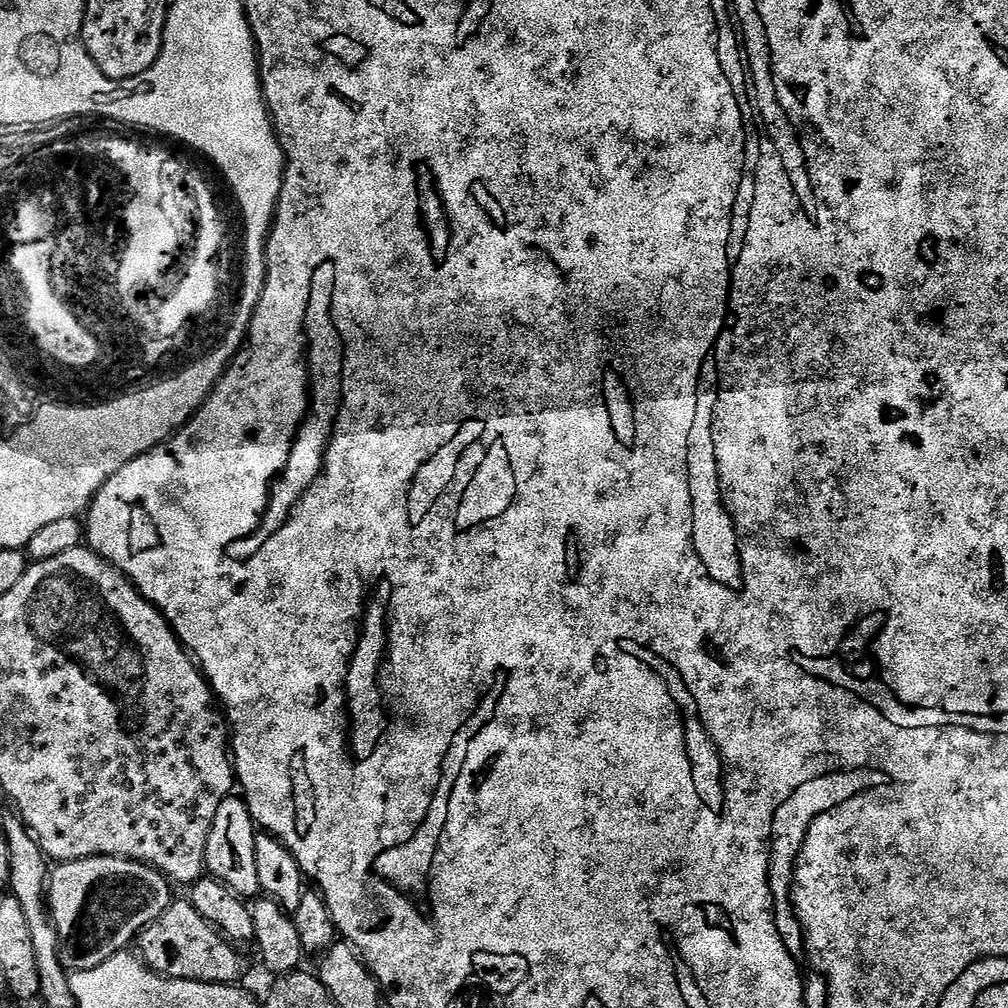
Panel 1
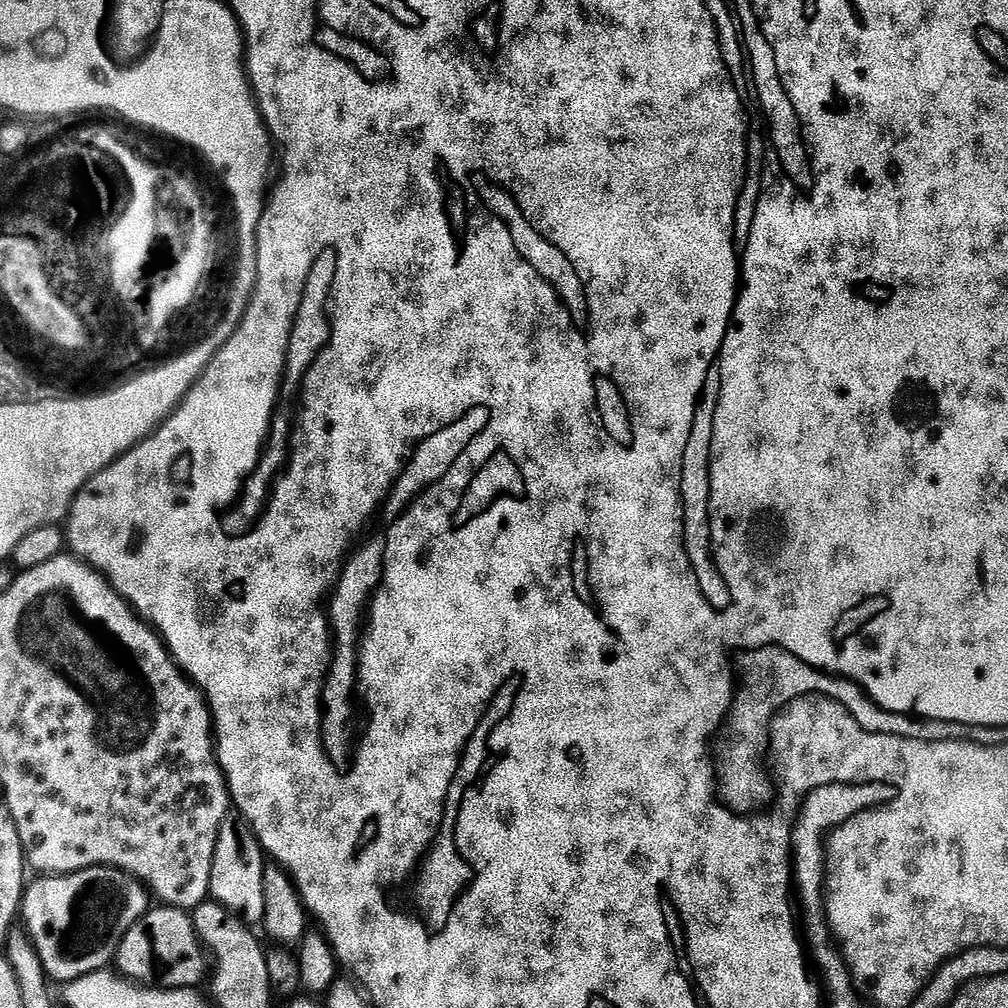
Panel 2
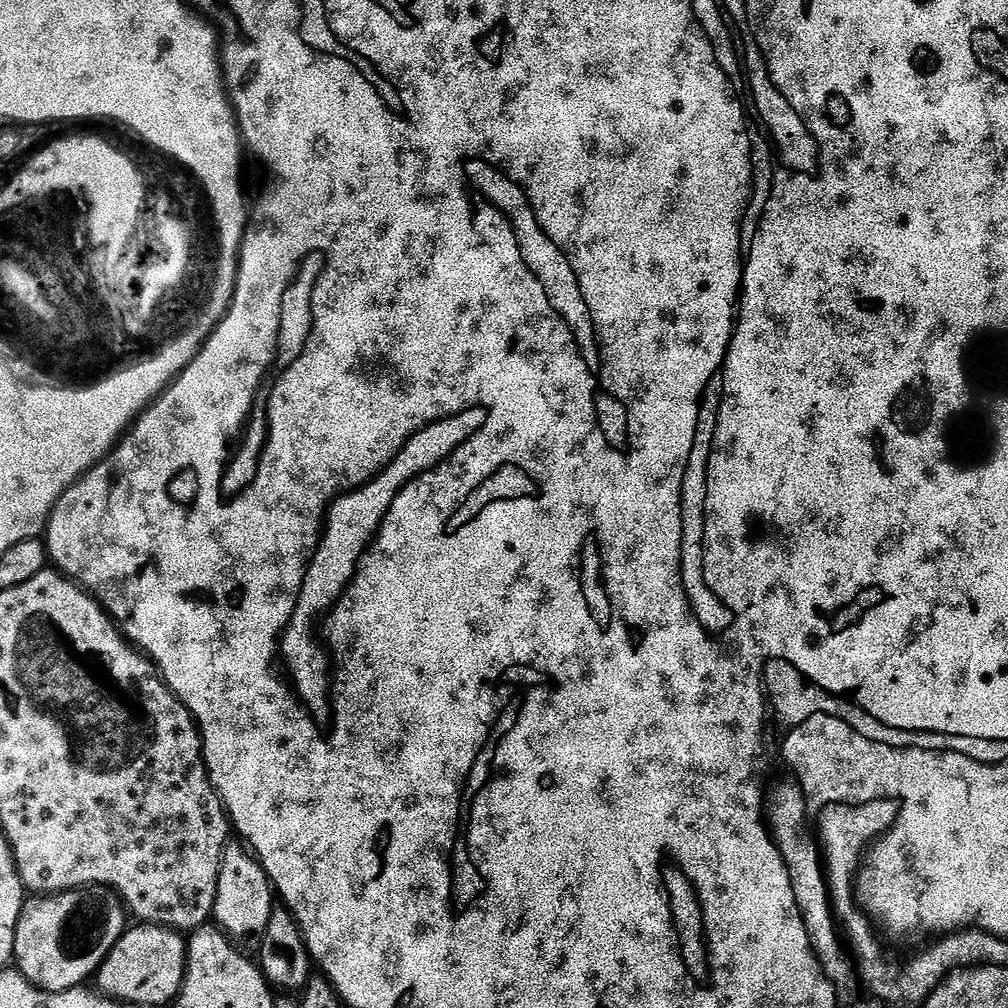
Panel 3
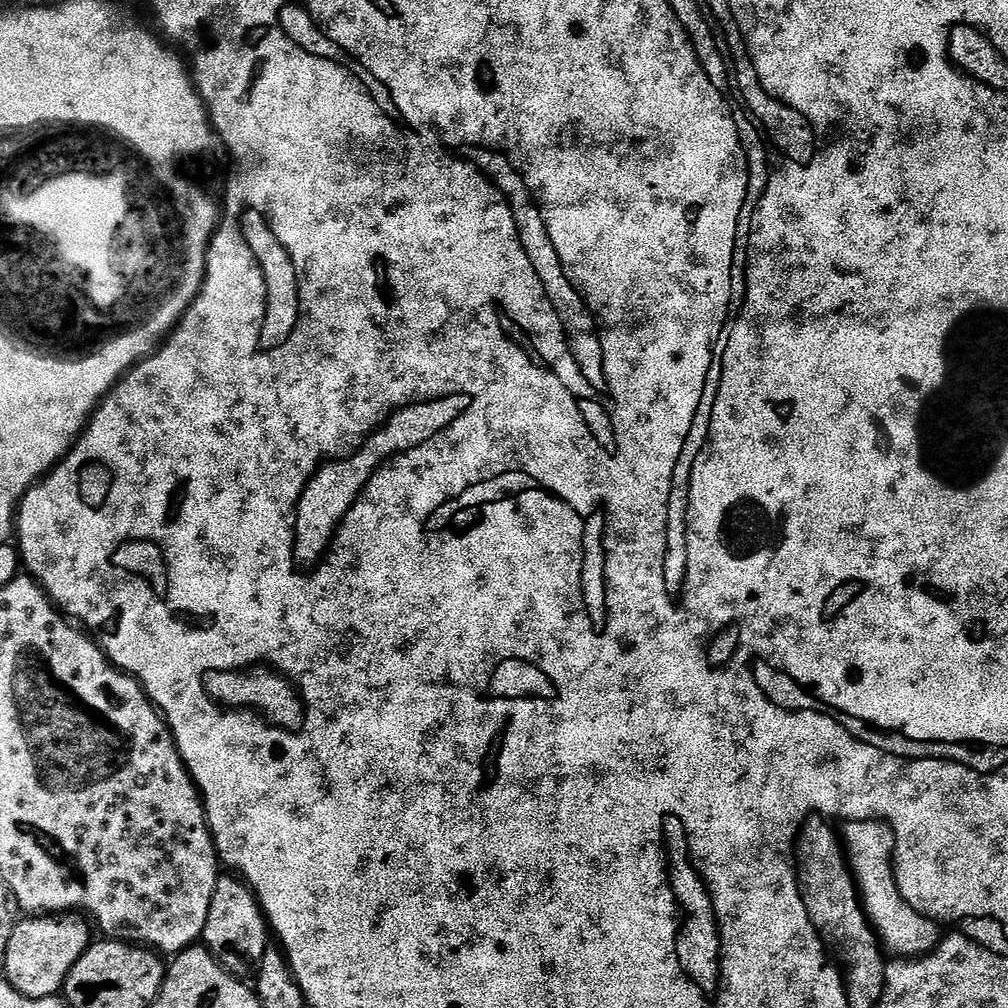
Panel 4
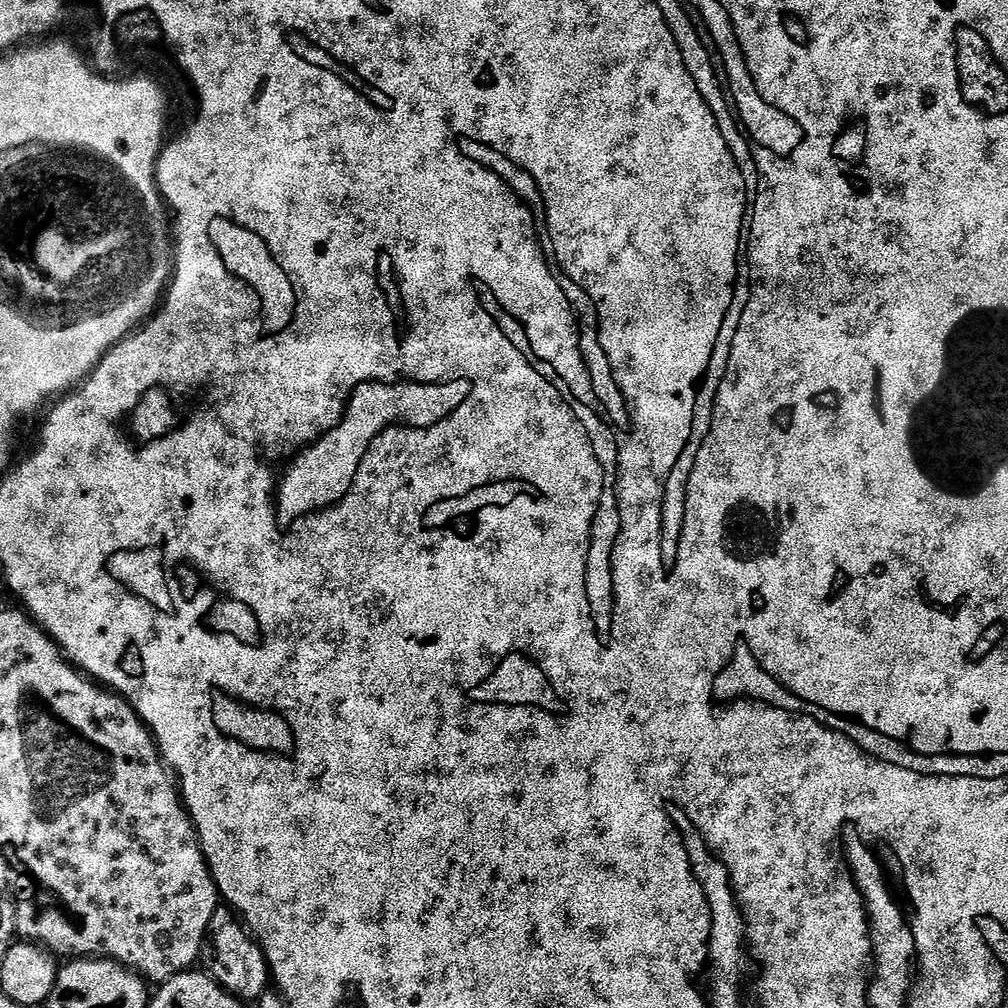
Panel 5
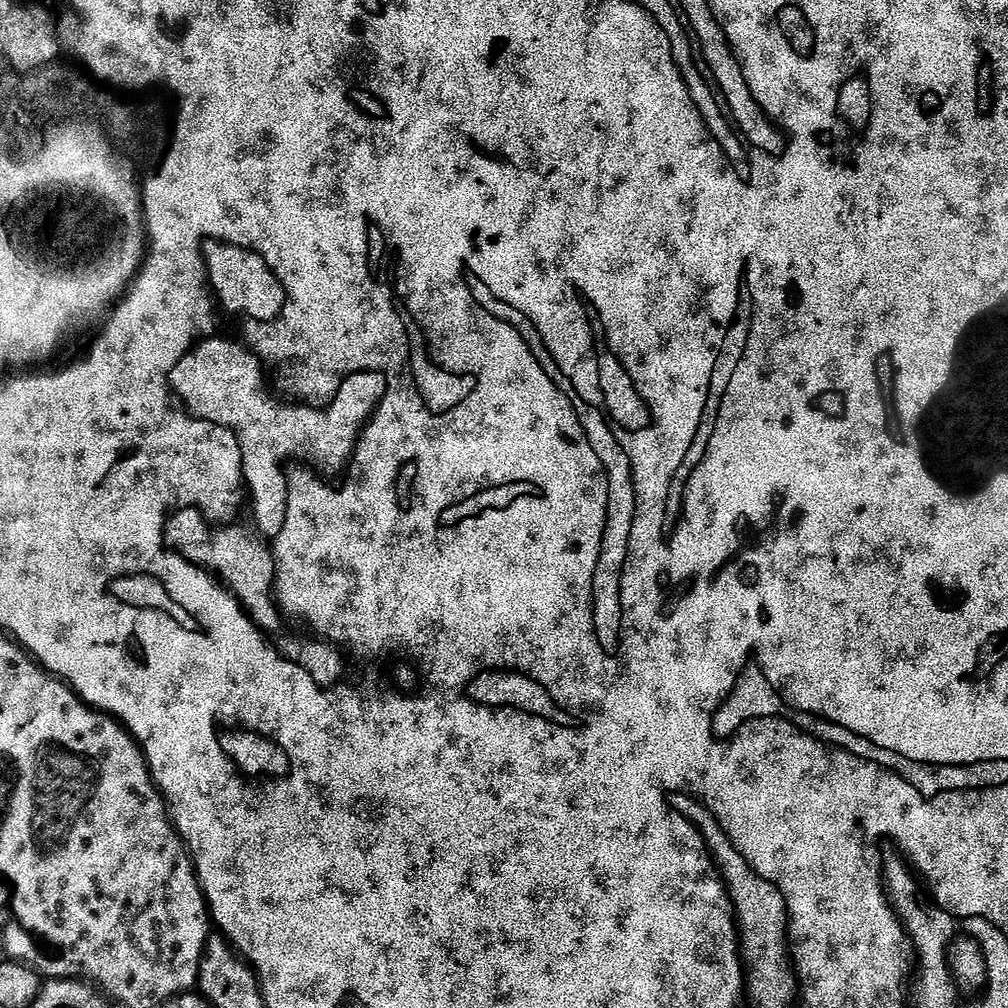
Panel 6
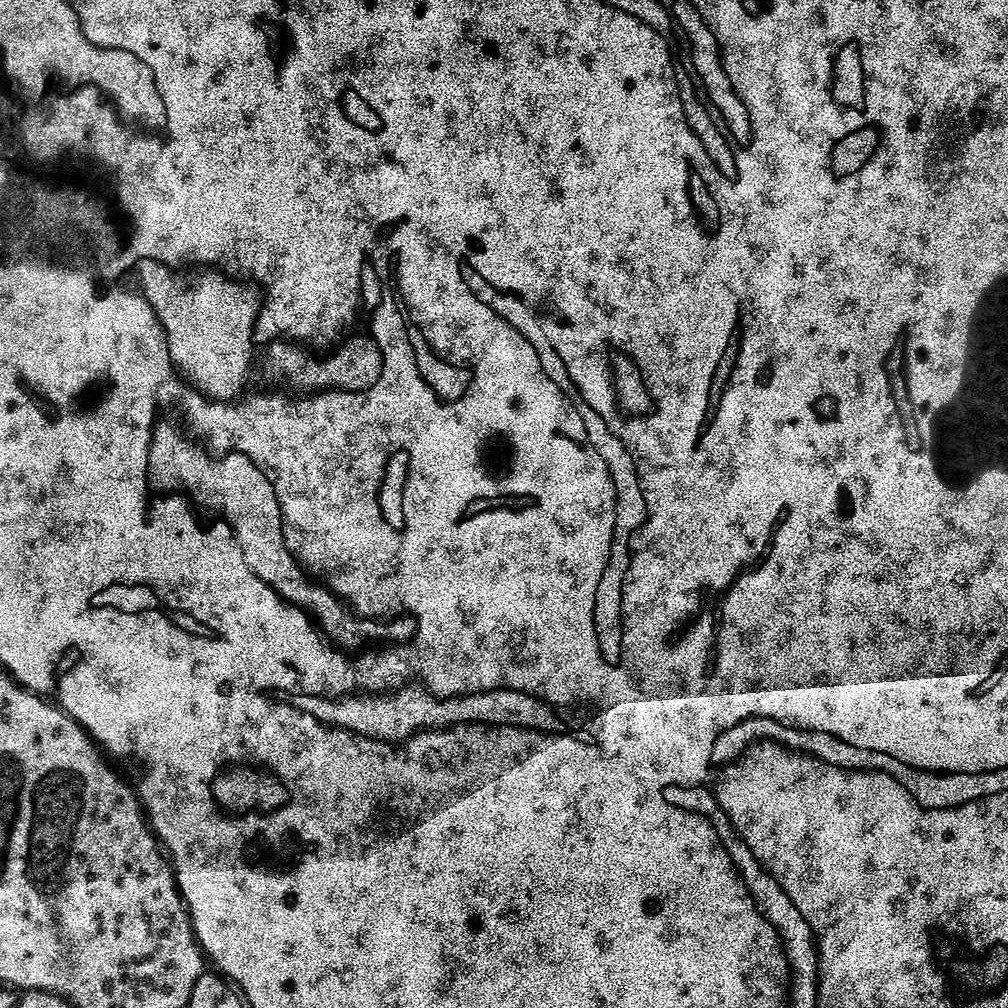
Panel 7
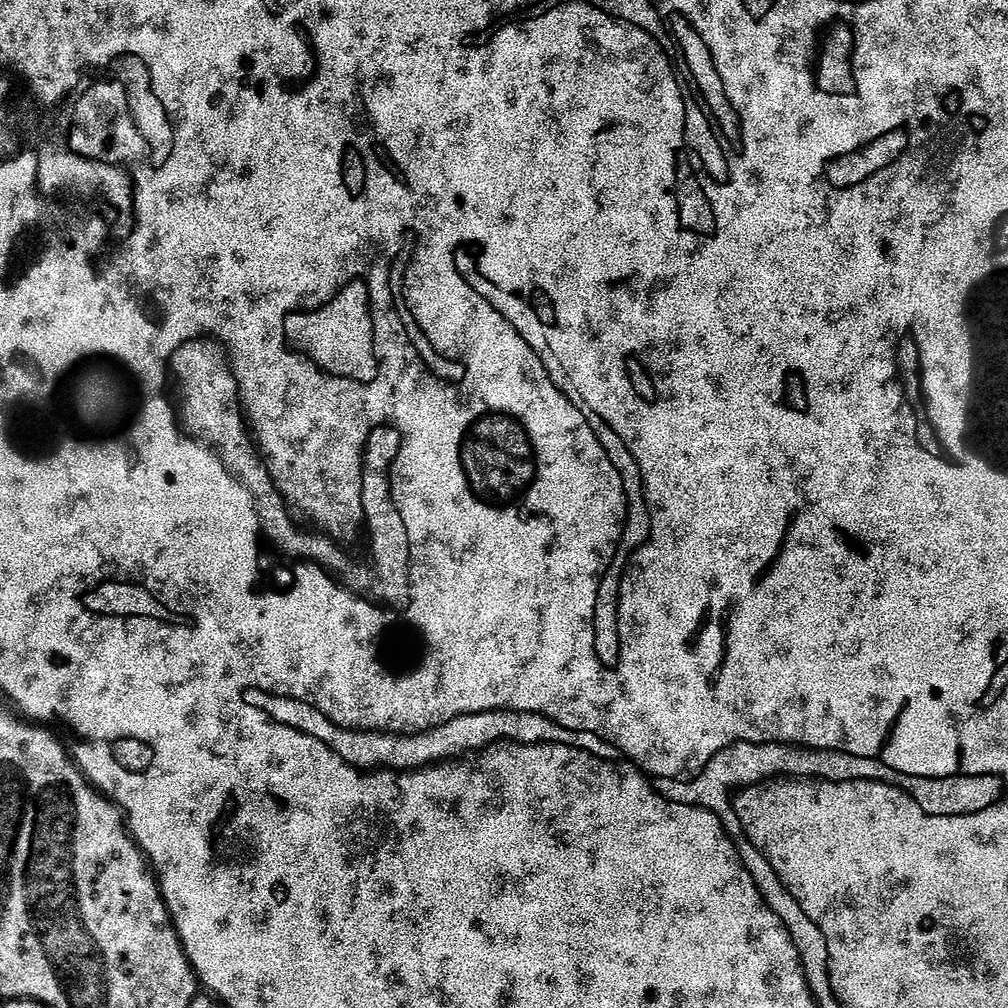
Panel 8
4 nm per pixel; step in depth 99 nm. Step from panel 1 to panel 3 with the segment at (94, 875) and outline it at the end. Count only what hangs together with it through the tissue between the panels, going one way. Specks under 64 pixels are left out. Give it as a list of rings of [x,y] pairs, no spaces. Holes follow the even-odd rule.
[[[93,884],[87,888],[70,888],[67,892],[40,894],[35,898],[25,899],[14,938],[14,964],[19,975],[44,994],[81,987],[87,976],[88,979],[95,977],[97,969],[110,954],[110,950],[124,935],[124,916],[126,917],[126,909],[120,895],[102,884]]]

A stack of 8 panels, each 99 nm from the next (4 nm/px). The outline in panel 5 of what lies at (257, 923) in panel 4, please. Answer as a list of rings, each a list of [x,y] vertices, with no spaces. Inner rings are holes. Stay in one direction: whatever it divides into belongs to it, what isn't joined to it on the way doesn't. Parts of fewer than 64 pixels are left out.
[[[227,906],[217,907],[214,918],[210,918],[202,953],[202,968],[237,1000],[255,1002],[270,988],[270,973],[264,951],[252,939],[240,917]]]

